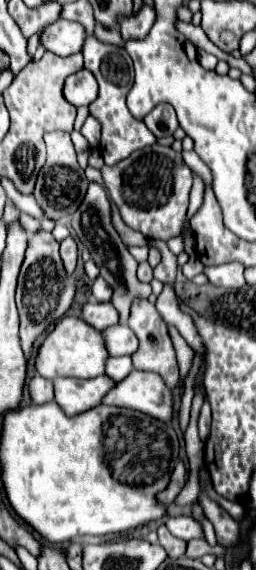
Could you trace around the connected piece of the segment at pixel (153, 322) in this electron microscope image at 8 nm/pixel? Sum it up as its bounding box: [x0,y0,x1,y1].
[128,299,178,389]

